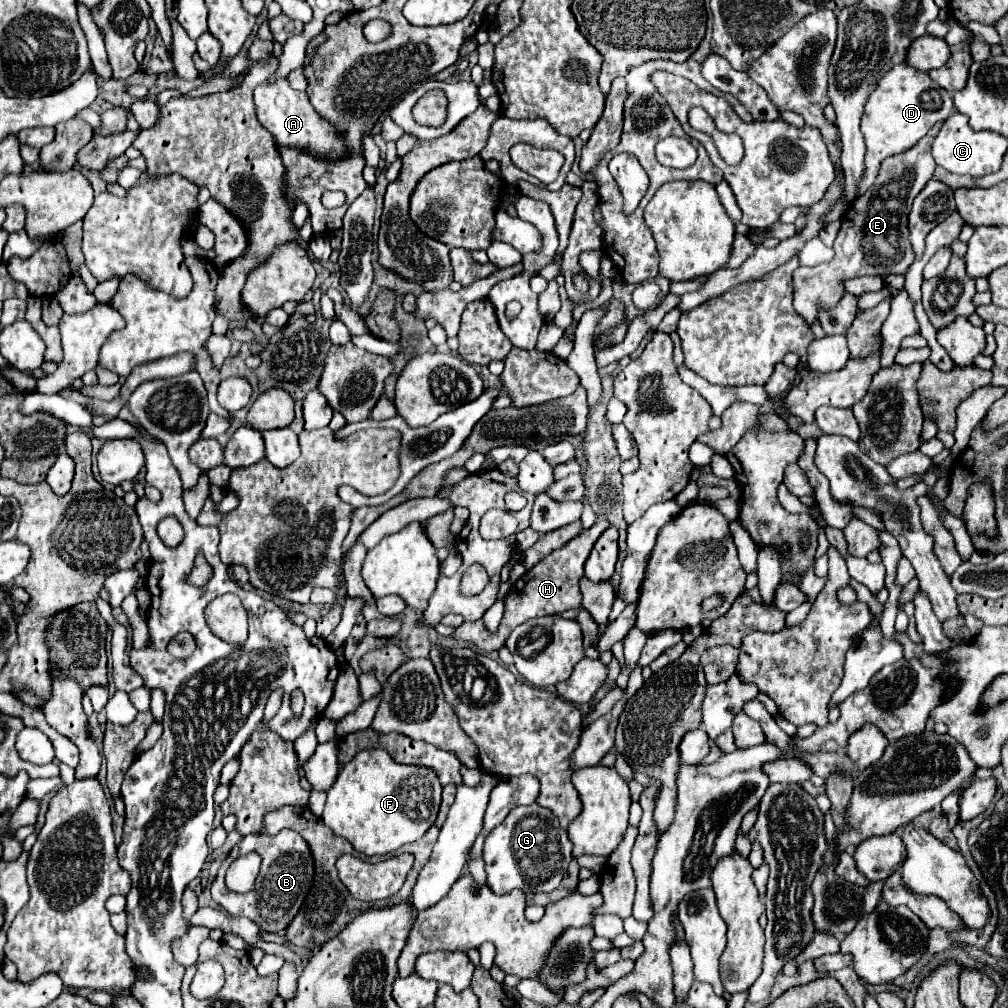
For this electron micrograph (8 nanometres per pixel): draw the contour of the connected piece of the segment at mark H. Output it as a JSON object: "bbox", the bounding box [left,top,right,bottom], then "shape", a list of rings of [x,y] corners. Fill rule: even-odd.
{"bbox":[451,520,609,652],"shape":[[[597,520],[589,530],[581,532],[579,536],[575,536],[573,540],[569,540],[563,548],[551,552],[549,556],[545,556],[539,564],[535,564],[531,570],[527,570],[509,590],[509,594],[505,596],[505,612],[503,612],[503,620],[499,624],[499,628],[495,632],[485,628],[483,620],[475,620],[471,624],[463,622],[459,628],[455,628],[455,632],[451,634],[453,640],[461,640],[461,642],[469,642],[475,644],[479,650],[483,652],[491,652],[491,650],[499,650],[505,646],[507,636],[513,632],[513,628],[517,628],[519,624],[523,624],[529,618],[537,618],[541,614],[561,614],[565,610],[571,608],[579,608],[581,606],[581,592],[579,592],[579,582],[583,578],[583,564],[593,548],[593,544],[597,542],[597,538],[609,528],[609,520]]]}

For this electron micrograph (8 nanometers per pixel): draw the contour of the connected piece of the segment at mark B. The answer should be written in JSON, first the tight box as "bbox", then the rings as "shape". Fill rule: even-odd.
{"bbox":[211,830,313,932],"shape":[[[281,830],[275,836],[251,834],[251,836],[243,838],[231,850],[231,854],[225,858],[225,862],[221,864],[219,874],[217,874],[215,882],[211,884],[211,896],[231,916],[245,916],[245,918],[253,920],[259,926],[259,930],[265,930],[265,932],[281,932],[287,928],[287,924],[299,912],[299,908],[301,908],[301,904],[309,892],[311,876],[313,876],[311,854],[309,854],[307,842],[297,832]],[[249,852],[257,852],[263,860],[263,866],[261,866],[261,872],[257,876],[255,888],[251,892],[245,892],[245,894],[237,894],[225,886],[225,872],[233,860],[237,860],[239,856],[249,854]]]}

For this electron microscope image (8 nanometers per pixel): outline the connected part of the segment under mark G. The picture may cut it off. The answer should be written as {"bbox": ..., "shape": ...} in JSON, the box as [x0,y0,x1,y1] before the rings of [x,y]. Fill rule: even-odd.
{"bbox":[483,804,573,894],"shape":[[[539,804],[513,808],[499,828],[487,836],[487,844],[483,846],[487,886],[497,894],[507,894],[513,888],[523,892],[551,892],[561,884],[573,860],[571,850],[573,844],[567,832],[559,828],[559,820],[551,816],[551,810]]]}

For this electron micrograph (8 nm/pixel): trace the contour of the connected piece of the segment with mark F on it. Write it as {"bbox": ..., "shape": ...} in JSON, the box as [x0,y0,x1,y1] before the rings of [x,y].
{"bbox":[323,750,441,856],"shape":[[[363,750],[347,762],[327,792],[323,822],[365,856],[381,856],[417,842],[435,822],[441,784],[429,768],[395,764],[383,750]]]}

